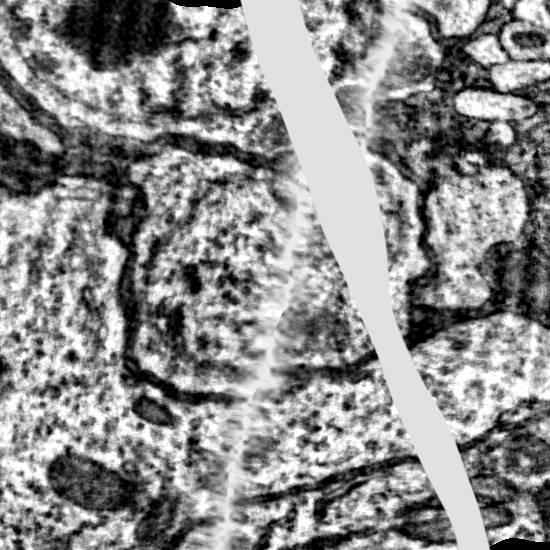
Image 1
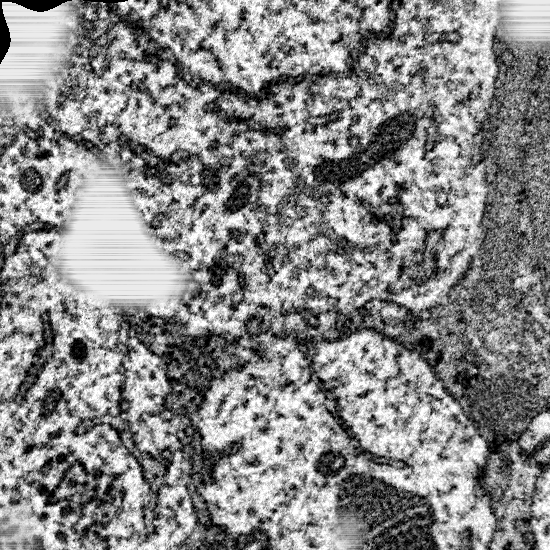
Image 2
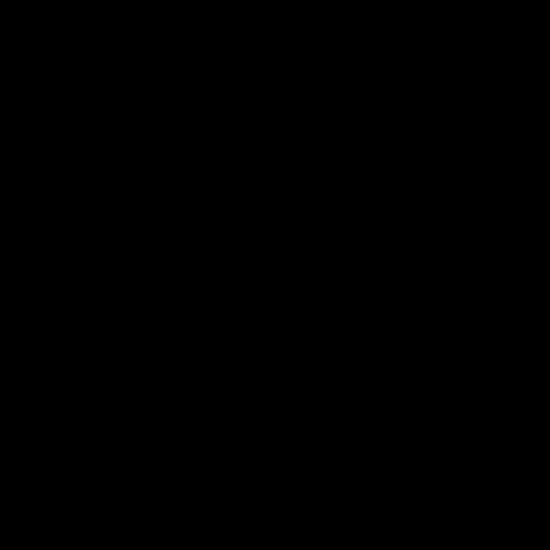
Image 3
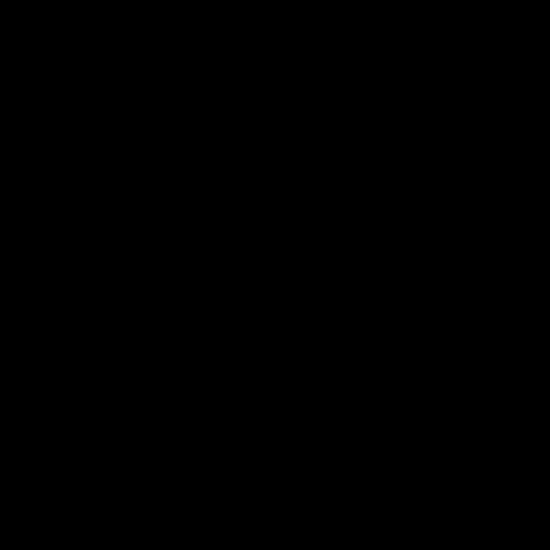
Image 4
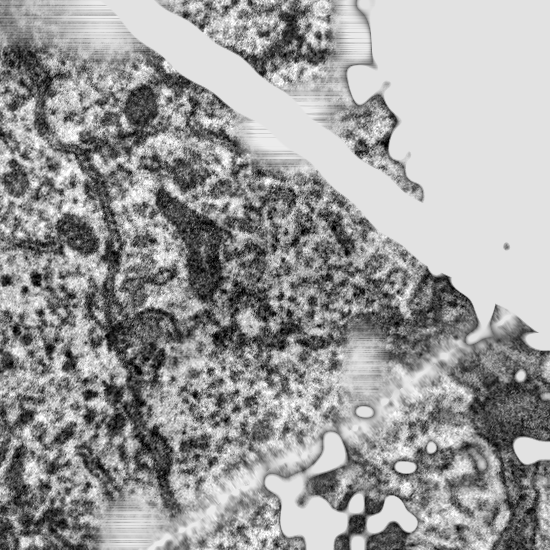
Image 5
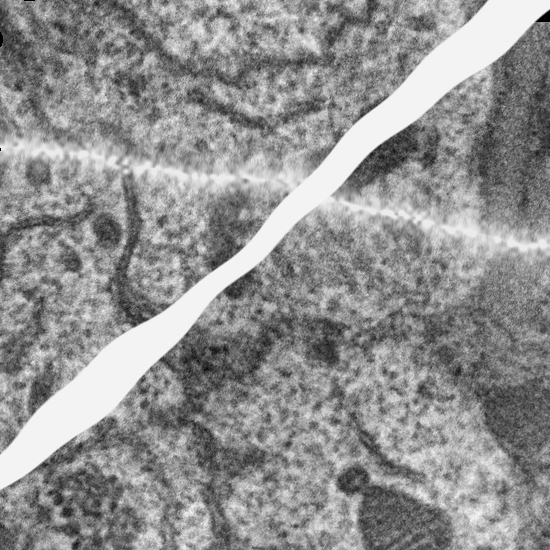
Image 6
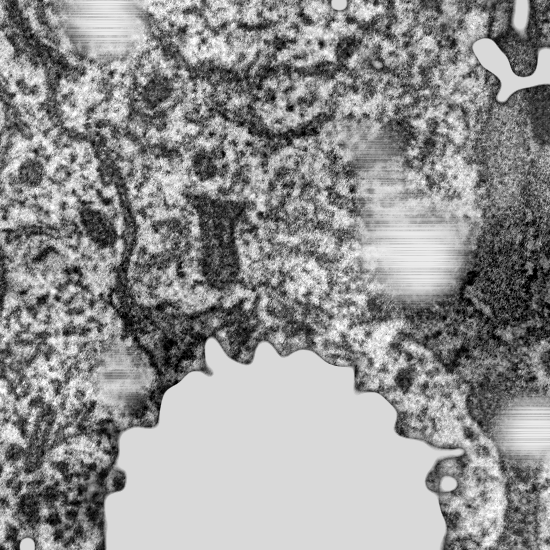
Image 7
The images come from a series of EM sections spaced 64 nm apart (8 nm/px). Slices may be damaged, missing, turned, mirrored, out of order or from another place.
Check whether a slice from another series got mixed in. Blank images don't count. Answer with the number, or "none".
1

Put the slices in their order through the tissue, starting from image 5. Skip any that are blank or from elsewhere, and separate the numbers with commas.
5, 7, 6, 2

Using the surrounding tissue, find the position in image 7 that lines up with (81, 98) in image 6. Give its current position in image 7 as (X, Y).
(95, 103)

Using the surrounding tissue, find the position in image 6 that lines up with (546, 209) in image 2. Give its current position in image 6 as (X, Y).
(544, 220)

